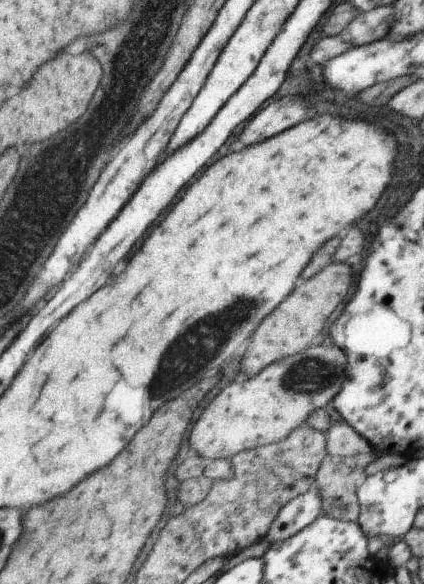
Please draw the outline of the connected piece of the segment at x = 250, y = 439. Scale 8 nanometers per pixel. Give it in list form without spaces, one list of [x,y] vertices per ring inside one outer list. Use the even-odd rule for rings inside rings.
[[[322,342],[309,347],[302,353],[274,362],[254,377],[246,379],[238,377],[220,391],[220,395],[202,413],[200,421],[195,423],[196,427],[190,434],[191,447],[208,461],[213,461],[222,458],[228,460],[246,450],[283,442],[296,428],[306,424],[306,419],[316,409],[324,409],[328,403],[333,403],[333,399],[342,391],[343,383],[348,379],[348,364],[349,357],[344,350],[336,346],[334,342],[328,345]]]

